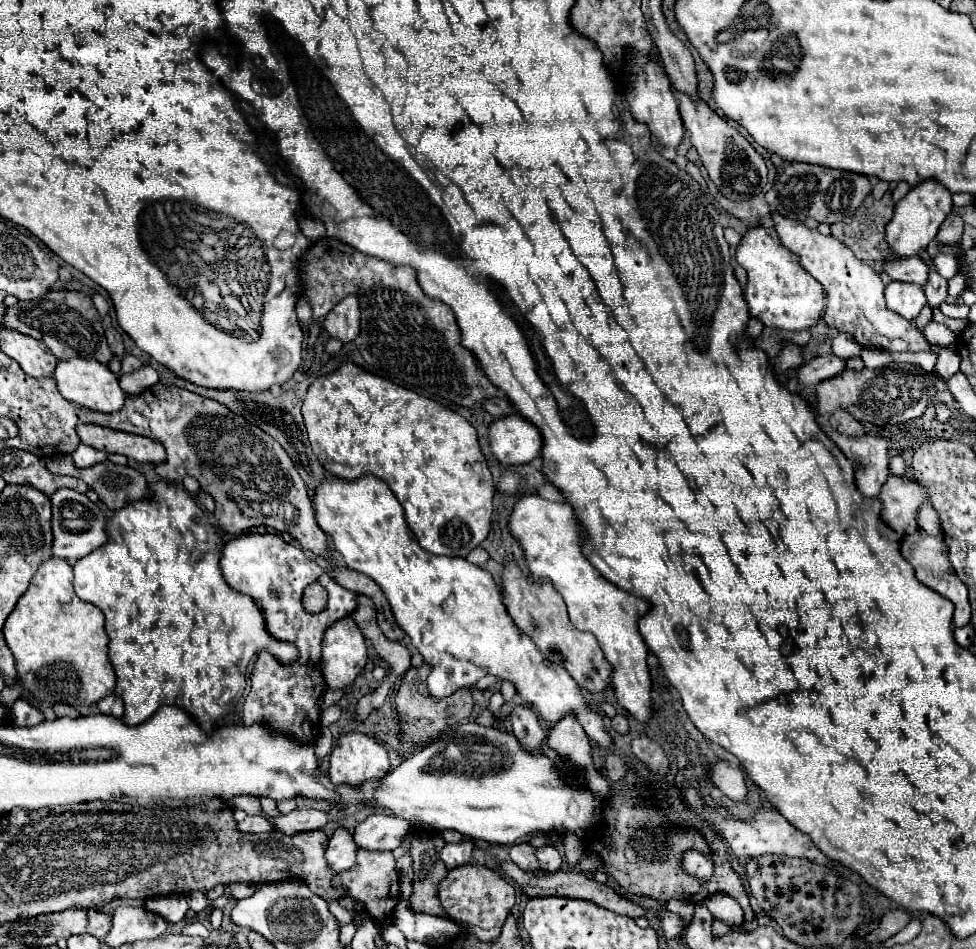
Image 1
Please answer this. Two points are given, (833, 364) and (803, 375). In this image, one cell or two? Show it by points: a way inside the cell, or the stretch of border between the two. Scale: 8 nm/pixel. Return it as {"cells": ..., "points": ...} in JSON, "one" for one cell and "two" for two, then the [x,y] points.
{"cells":"one","points":[[811,375]]}

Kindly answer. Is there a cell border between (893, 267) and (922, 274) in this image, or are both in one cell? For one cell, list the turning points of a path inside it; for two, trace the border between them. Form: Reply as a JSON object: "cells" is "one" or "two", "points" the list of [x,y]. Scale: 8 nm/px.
{"cells":"one","points":[[920,270]]}

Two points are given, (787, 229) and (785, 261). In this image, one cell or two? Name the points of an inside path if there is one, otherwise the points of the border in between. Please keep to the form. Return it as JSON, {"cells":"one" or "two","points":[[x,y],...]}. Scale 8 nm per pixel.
{"cells":"two","points":[[775,228],[777,236],[780,236],[781,244],[784,244],[785,248],[791,249],[792,253],[797,255],[802,267],[824,286],[826,298]]}

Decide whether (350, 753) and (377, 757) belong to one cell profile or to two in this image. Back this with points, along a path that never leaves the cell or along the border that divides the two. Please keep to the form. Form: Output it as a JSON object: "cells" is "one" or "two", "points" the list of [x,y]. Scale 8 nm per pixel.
{"cells":"one","points":[[350,755]]}

